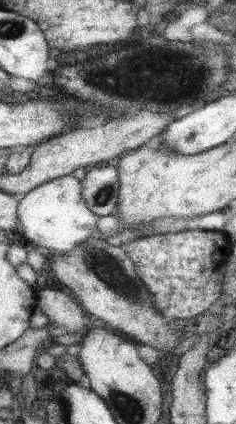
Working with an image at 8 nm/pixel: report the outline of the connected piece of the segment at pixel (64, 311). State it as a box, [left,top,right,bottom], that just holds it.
[34,287,88,334]

